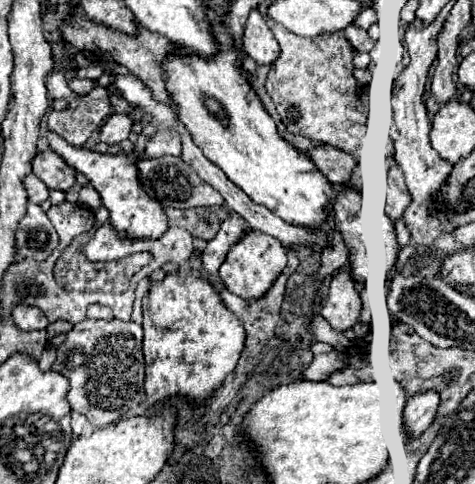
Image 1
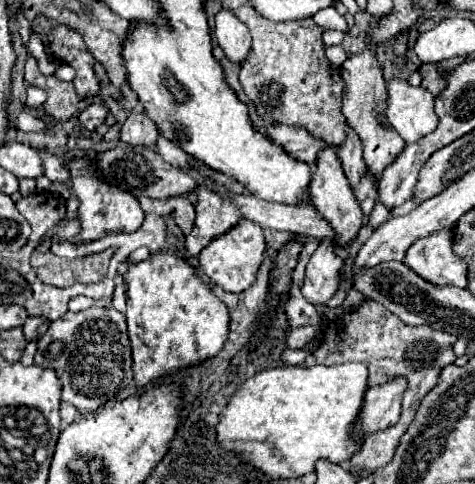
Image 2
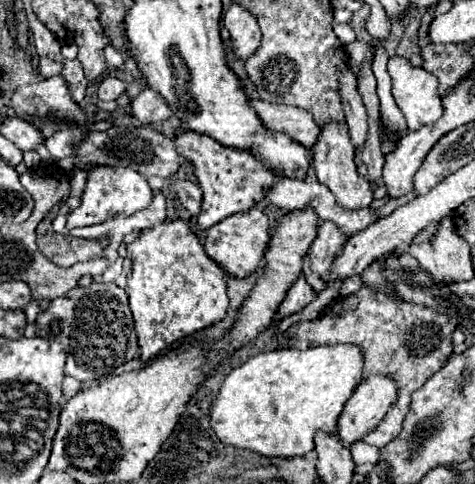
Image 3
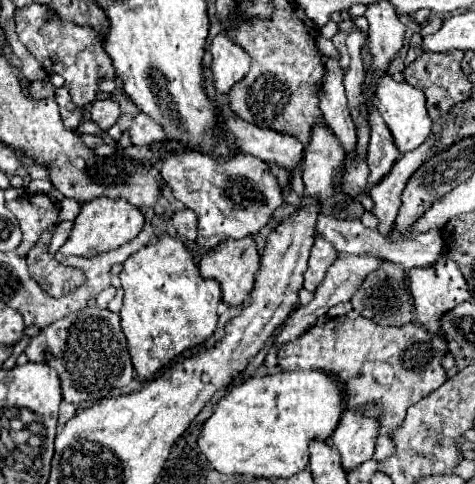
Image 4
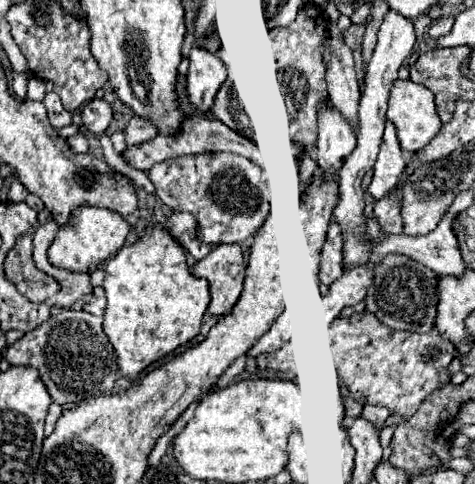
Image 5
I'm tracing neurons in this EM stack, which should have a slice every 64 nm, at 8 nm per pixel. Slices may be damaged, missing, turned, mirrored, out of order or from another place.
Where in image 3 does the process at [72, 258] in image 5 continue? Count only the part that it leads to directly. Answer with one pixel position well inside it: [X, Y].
[110, 194]

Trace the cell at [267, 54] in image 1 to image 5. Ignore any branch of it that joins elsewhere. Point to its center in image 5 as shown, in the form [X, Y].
[207, 72]

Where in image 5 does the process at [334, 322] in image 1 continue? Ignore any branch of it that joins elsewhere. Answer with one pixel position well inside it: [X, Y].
[332, 257]

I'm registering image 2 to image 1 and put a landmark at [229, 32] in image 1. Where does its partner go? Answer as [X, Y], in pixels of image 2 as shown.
[199, 17]

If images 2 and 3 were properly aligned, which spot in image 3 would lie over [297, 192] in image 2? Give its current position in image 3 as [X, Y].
[305, 172]

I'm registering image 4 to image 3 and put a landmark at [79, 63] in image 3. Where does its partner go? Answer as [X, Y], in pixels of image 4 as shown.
[69, 88]

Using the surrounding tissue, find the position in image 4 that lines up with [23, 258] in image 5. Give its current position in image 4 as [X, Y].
[41, 254]

